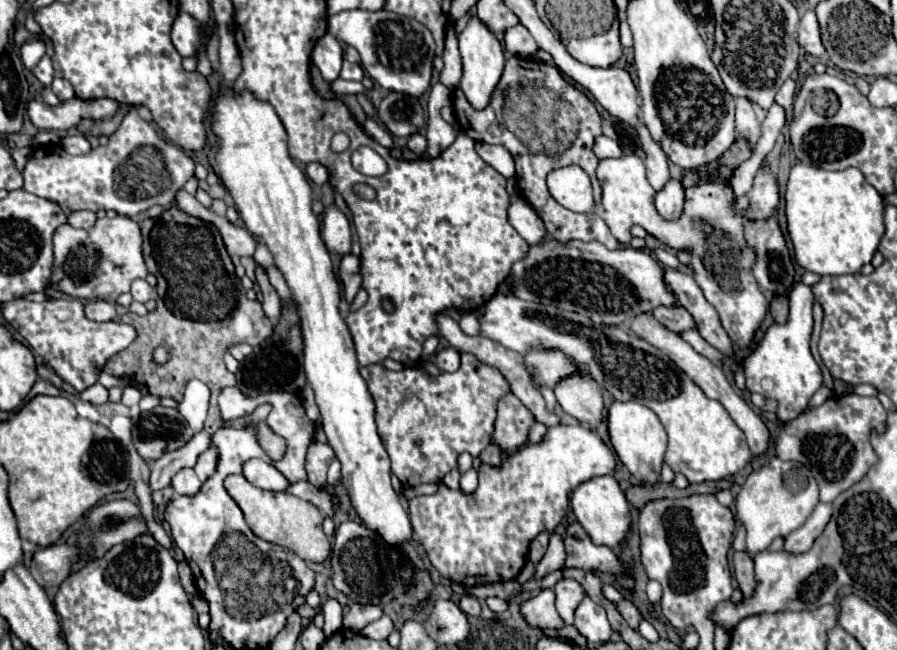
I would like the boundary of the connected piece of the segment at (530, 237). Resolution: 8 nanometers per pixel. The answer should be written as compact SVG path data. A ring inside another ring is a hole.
M513 193L509 197L509 207L507 207L507 219L513 225L513 229L529 243L535 245L539 243L545 235L547 229L543 227L543 221L539 219L539 215L535 215L535 211L531 209L529 203L523 203L523 199L519 199L517 193Z

